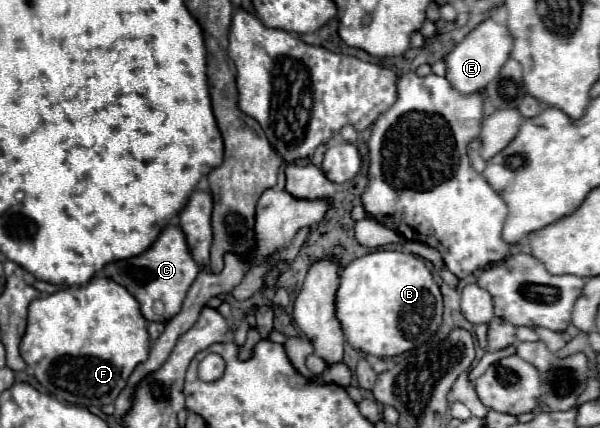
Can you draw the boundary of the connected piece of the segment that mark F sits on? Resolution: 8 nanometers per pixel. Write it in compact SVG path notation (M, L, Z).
M91 278L83 286L71 286L51 296L33 300L29 304L27 332L21 340L19 350L41 386L59 402L83 408L105 406L115 402L135 366L145 362L149 356L147 320L141 316L137 300L125 286L109 278Z

